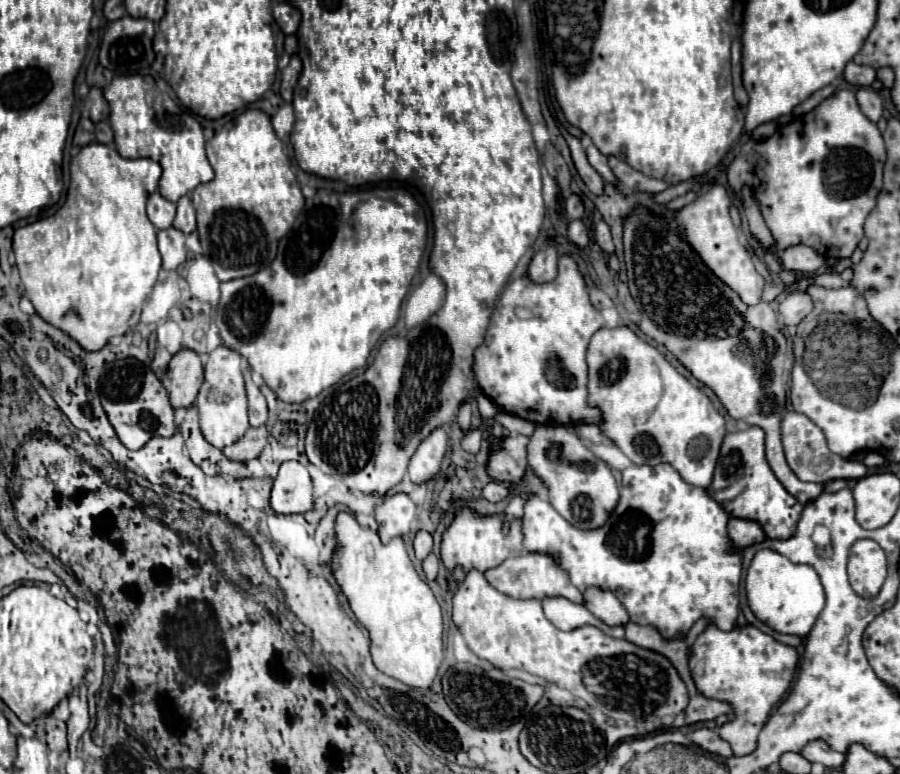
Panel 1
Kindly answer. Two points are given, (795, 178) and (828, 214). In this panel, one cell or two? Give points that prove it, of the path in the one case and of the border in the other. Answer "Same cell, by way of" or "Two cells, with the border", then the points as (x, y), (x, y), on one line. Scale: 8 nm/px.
Same cell, by way of (810, 199)

